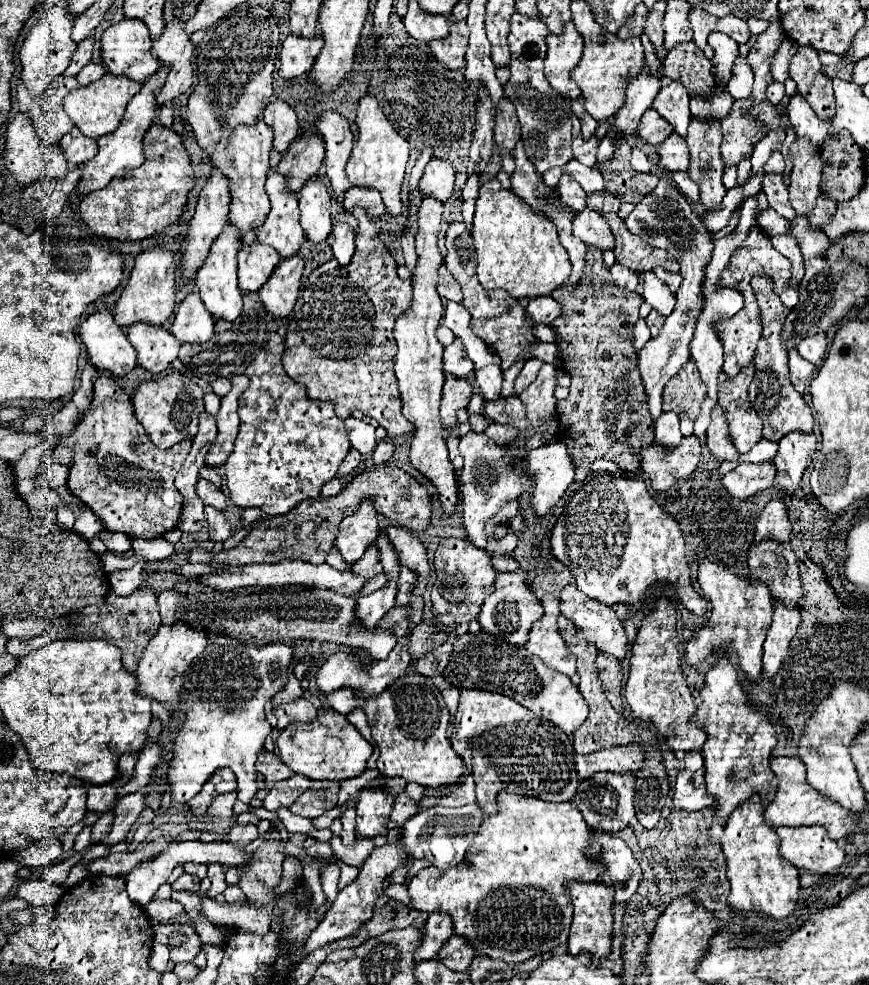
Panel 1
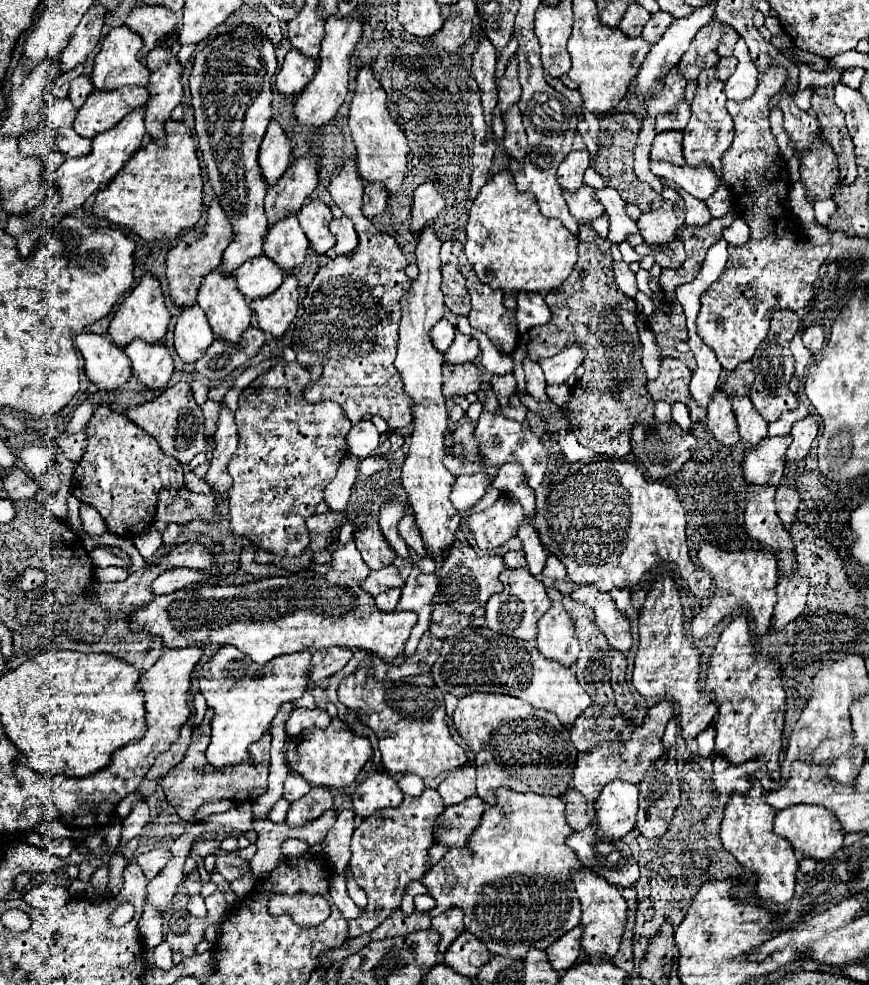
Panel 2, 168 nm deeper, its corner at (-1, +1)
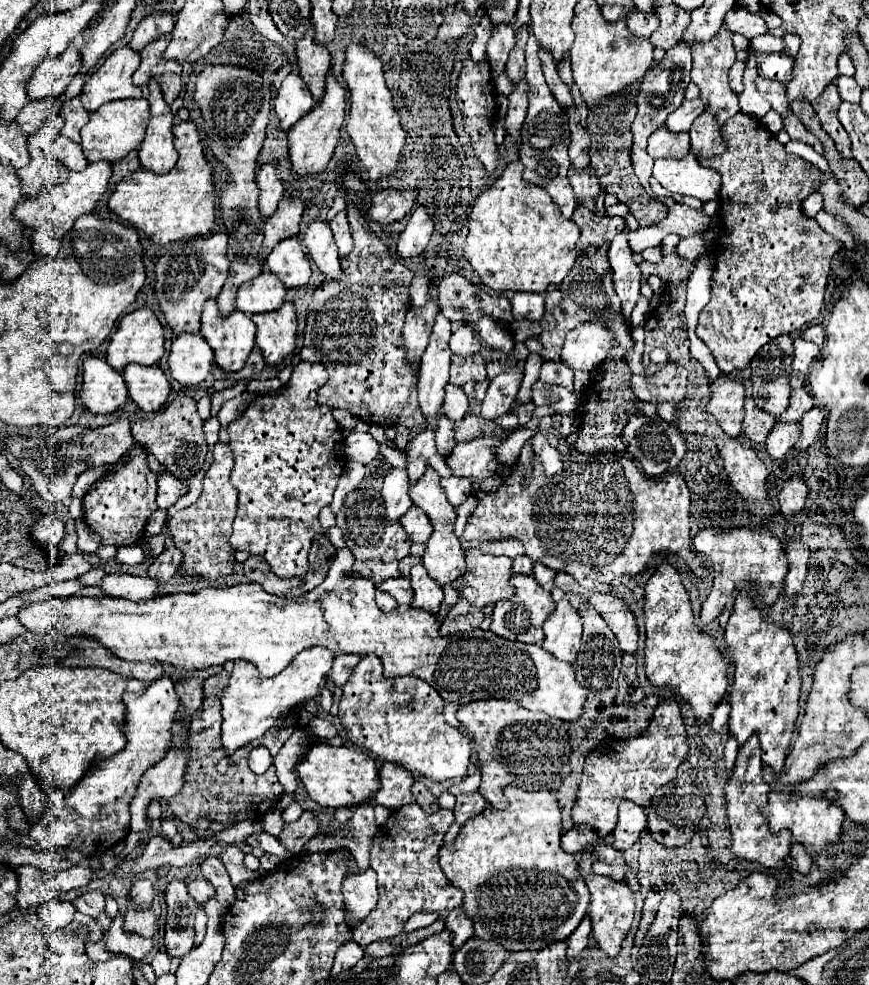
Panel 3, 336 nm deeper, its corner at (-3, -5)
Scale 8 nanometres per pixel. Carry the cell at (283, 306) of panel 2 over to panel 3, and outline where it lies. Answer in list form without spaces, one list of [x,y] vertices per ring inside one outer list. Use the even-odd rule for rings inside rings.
[[[285,301],[277,311],[257,313],[251,319],[257,325],[255,343],[267,363],[277,365],[289,353],[293,353],[297,335],[297,313],[291,301]]]

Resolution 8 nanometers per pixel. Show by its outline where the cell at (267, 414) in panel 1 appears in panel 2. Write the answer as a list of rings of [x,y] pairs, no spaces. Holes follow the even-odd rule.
[[[279,359],[271,371],[259,375],[239,395],[239,409],[235,411],[239,445],[229,461],[229,475],[233,477],[229,491],[229,529],[235,537],[249,539],[255,547],[275,553],[277,557],[299,557],[307,549],[309,533],[305,521],[315,515],[315,507],[323,501],[325,487],[333,481],[341,459],[347,455],[345,437],[351,429],[351,421],[333,401],[303,401],[307,383],[309,371],[301,363]]]

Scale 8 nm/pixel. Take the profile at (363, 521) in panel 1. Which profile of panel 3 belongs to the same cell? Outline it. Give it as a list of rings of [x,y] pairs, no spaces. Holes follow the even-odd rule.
[[[347,547],[339,549],[337,551],[337,557],[327,573],[327,577],[323,579],[323,583],[319,587],[315,587],[313,591],[301,595],[301,597],[277,597],[277,595],[271,595],[271,593],[265,593],[265,589],[259,585],[259,583],[249,583],[249,585],[235,585],[235,587],[219,587],[219,589],[201,589],[199,593],[173,593],[173,595],[163,595],[159,599],[153,599],[153,601],[147,601],[147,603],[131,603],[127,599],[119,599],[119,597],[103,597],[101,601],[99,599],[93,599],[93,597],[69,597],[69,599],[59,599],[59,597],[51,597],[43,603],[33,603],[33,605],[27,605],[23,607],[17,617],[19,621],[29,629],[29,631],[35,631],[35,633],[49,633],[51,629],[57,629],[61,631],[63,635],[79,635],[79,633],[85,633],[89,637],[95,637],[99,639],[107,649],[111,649],[117,657],[125,659],[125,661],[161,661],[161,663],[171,663],[171,665],[177,665],[181,669],[207,669],[211,665],[223,665],[227,661],[235,661],[235,659],[247,659],[251,661],[259,675],[261,677],[273,677],[277,675],[279,671],[283,671],[297,653],[305,651],[305,649],[311,649],[311,647],[327,647],[329,651],[341,655],[341,653],[357,653],[357,655],[365,655],[365,653],[375,653],[383,667],[385,667],[385,675],[387,677],[403,677],[403,675],[415,675],[415,677],[421,677],[425,679],[427,683],[431,683],[431,687],[435,687],[439,691],[439,695],[445,699],[445,701],[455,701],[455,703],[471,703],[471,701],[479,701],[479,699],[491,699],[491,697],[497,697],[497,699],[513,699],[513,701],[521,701],[521,705],[529,711],[541,711],[549,717],[555,717],[555,719],[561,719],[561,721],[577,721],[581,715],[583,715],[583,703],[587,699],[587,691],[577,683],[575,679],[575,673],[573,673],[573,667],[569,663],[563,663],[559,659],[555,659],[551,653],[543,651],[543,647],[539,645],[523,645],[519,641],[509,641],[509,639],[503,639],[491,631],[483,631],[483,629],[475,629],[475,631],[469,631],[469,633],[457,633],[457,635],[447,635],[447,637],[441,637],[435,629],[435,615],[431,615],[429,611],[421,611],[421,609],[413,609],[413,607],[401,607],[397,611],[391,611],[391,613],[383,613],[377,603],[375,603],[375,583],[371,579],[365,579],[365,577],[359,577],[355,575],[353,571],[353,565],[355,565],[355,557],[351,555],[351,551],[347,551]]]

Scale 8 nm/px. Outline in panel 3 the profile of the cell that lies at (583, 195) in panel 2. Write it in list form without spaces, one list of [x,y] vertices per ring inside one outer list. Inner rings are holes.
[[[587,169],[583,173],[569,171],[567,177],[569,177],[569,183],[573,187],[573,195],[575,195],[577,203],[583,207],[595,209],[595,199],[599,197],[601,187],[599,187],[599,179],[593,175],[593,171],[591,169]]]

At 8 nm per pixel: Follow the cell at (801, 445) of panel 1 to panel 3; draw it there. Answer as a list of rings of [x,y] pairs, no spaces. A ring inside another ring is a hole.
[[[813,407],[811,411],[807,411],[807,413],[803,415],[803,419],[799,421],[799,423],[801,423],[801,437],[799,437],[799,441],[795,443],[795,449],[797,449],[797,451],[805,451],[807,447],[811,447],[811,445],[815,443],[817,433],[821,431],[823,419],[825,419],[825,415],[823,415],[823,411],[821,411],[819,407]]]

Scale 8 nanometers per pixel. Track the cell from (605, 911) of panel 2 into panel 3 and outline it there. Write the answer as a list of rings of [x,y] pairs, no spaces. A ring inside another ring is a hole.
[[[585,851],[581,855],[579,861],[579,873],[583,875],[589,891],[591,891],[591,905],[589,905],[589,917],[591,917],[591,925],[593,925],[593,937],[597,941],[597,947],[601,951],[605,951],[607,957],[615,957],[621,949],[621,943],[625,939],[625,935],[631,929],[633,923],[633,911],[635,911],[635,899],[633,893],[629,891],[629,887],[623,881],[613,881],[609,877],[603,875],[595,875],[591,871],[591,863],[595,861],[595,855],[591,851]]]

